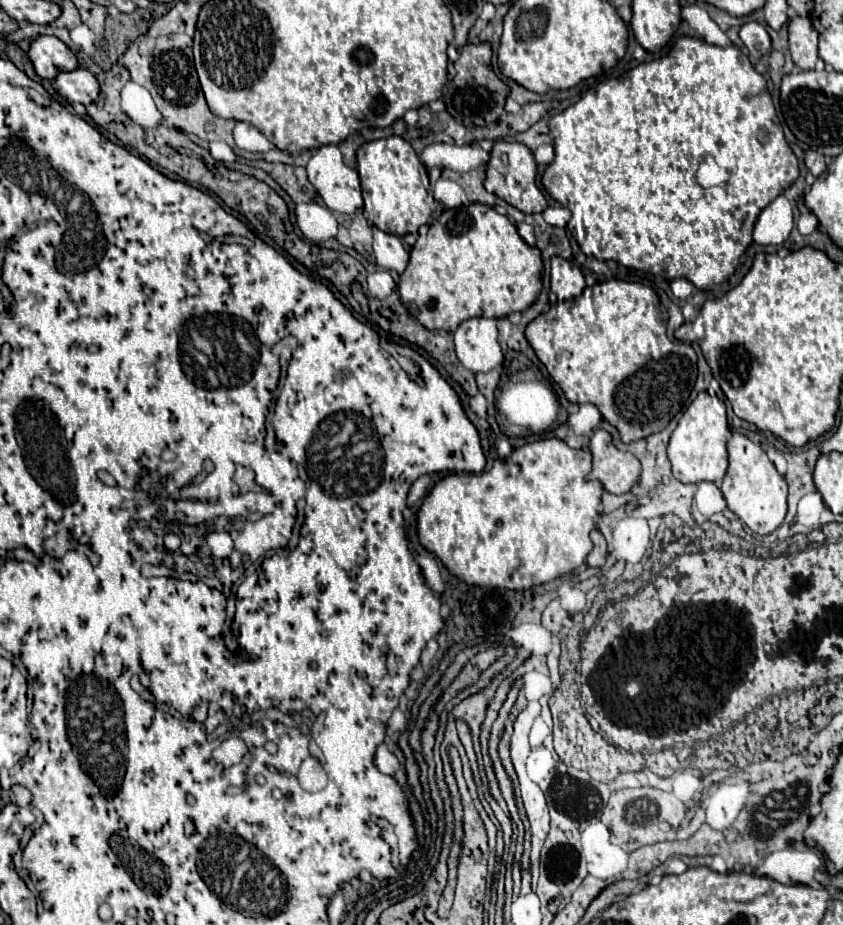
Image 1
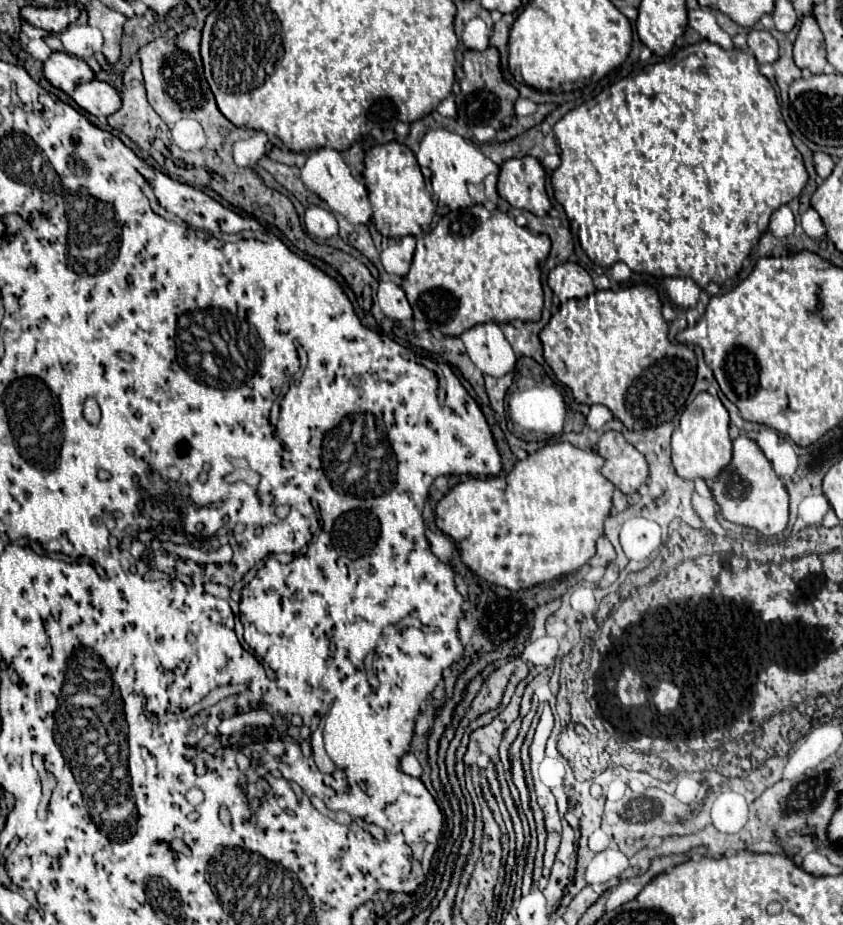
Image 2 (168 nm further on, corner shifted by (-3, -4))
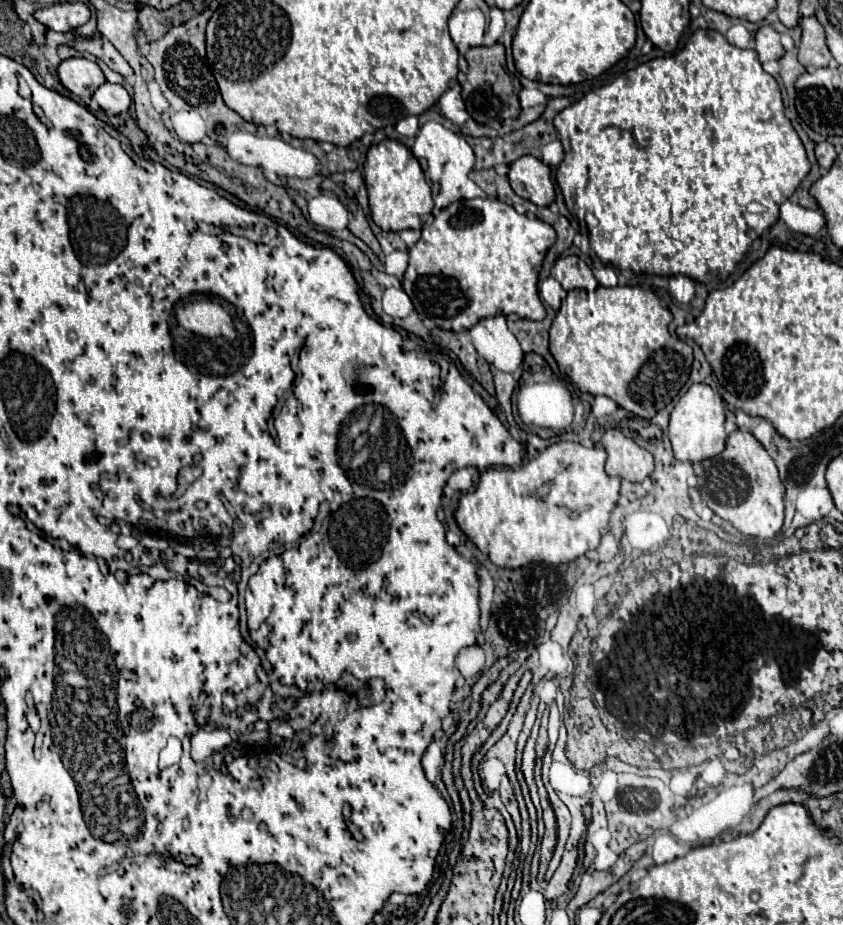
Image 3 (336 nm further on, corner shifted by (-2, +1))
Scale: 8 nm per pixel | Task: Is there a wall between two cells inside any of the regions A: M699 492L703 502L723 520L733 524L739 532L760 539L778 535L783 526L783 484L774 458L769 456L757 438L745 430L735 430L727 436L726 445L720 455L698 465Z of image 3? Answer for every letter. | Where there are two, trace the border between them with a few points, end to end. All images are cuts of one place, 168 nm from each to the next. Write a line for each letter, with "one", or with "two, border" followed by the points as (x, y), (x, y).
A: one

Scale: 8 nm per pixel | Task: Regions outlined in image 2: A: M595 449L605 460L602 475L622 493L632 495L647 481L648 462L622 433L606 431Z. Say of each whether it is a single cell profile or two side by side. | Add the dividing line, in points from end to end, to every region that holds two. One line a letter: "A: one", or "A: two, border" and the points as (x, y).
A: one

